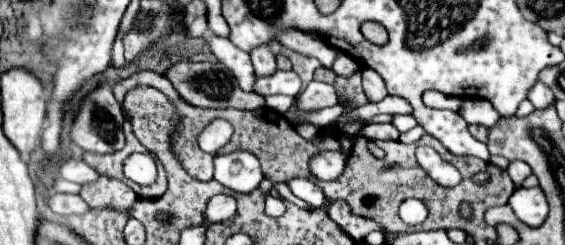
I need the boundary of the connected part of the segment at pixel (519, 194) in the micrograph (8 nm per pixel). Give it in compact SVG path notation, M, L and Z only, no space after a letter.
M540 185L530 187L530 189L526 189L526 187L516 189L512 193L508 205L514 209L516 217L530 227L538 227L546 221L548 203L546 203L546 195Z

